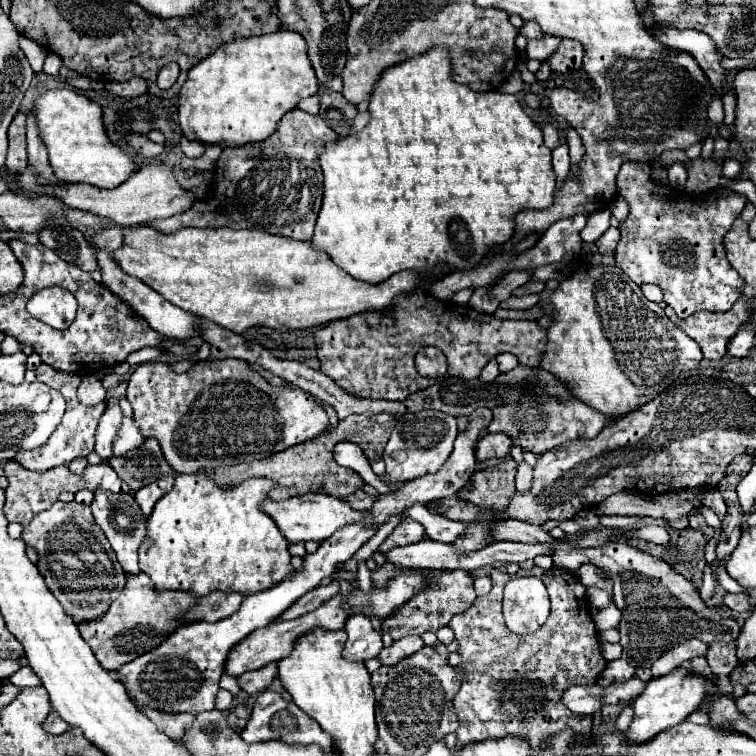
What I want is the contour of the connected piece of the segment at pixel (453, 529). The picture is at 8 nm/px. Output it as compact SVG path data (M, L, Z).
M423 504L409 508L405 514L411 516L413 520L417 520L419 524L423 524L427 536L433 540L451 544L451 542L455 542L455 538L459 538L459 534L465 534L465 526L461 522L451 522L445 516L431 514Z

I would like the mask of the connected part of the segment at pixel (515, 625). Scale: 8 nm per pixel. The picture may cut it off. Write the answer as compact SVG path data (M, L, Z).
M535 576L513 578L505 586L503 616L511 632L533 634L549 616L549 596L545 584Z

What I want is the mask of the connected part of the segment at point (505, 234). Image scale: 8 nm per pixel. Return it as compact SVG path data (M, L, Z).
M445 48L429 50L427 54L415 56L407 62L401 62L385 70L371 94L369 112L371 112L371 122L363 128L363 132L347 138L339 138L337 142L333 142L333 146L325 146L319 156L325 174L325 192L323 192L317 226L311 238L311 246L315 246L315 250L327 252L331 262L335 262L349 276L371 284L379 284L401 270L413 270L417 274L451 274L459 270L463 272L473 270L475 266L481 266L489 256L495 254L495 246L501 246L513 238L515 216L519 214L519 210L527 210L527 208L541 210L553 204L557 176L551 166L551 150L545 148L543 144L541 128L523 112L515 96L499 94L499 92L473 92L467 86L453 82L451 60Z

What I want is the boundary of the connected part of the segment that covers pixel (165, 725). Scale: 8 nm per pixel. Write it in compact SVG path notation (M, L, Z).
M139 706L139 710L157 726L159 732L179 740L185 734L185 726L195 720L195 714L163 714L161 710L151 710L147 706Z

